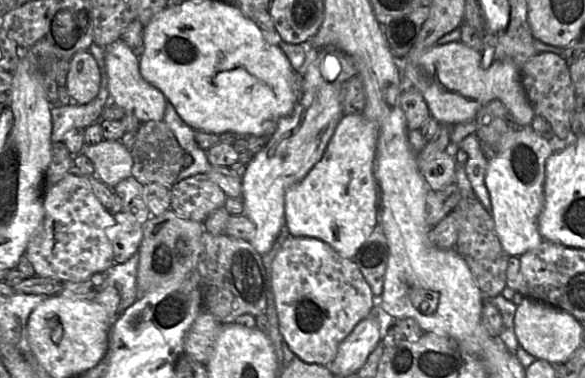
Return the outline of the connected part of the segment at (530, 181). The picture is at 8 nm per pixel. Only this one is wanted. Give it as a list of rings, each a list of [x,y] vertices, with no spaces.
[[[530,125],[510,134],[496,156],[488,160],[485,183],[491,199],[492,218],[501,245],[509,256],[520,257],[543,240],[538,219],[545,202],[546,161],[552,153],[550,140],[538,135]]]

